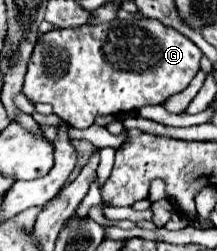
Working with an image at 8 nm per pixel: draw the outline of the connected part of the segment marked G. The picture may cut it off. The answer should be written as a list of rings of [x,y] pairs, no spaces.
[[[155,19],[121,21],[99,25],[81,25],[67,29],[51,29],[37,39],[27,65],[23,93],[31,103],[49,103],[53,113],[75,129],[87,129],[97,115],[115,115],[137,111],[145,105],[163,105],[169,97],[181,93],[199,71],[201,49],[185,35]]]

